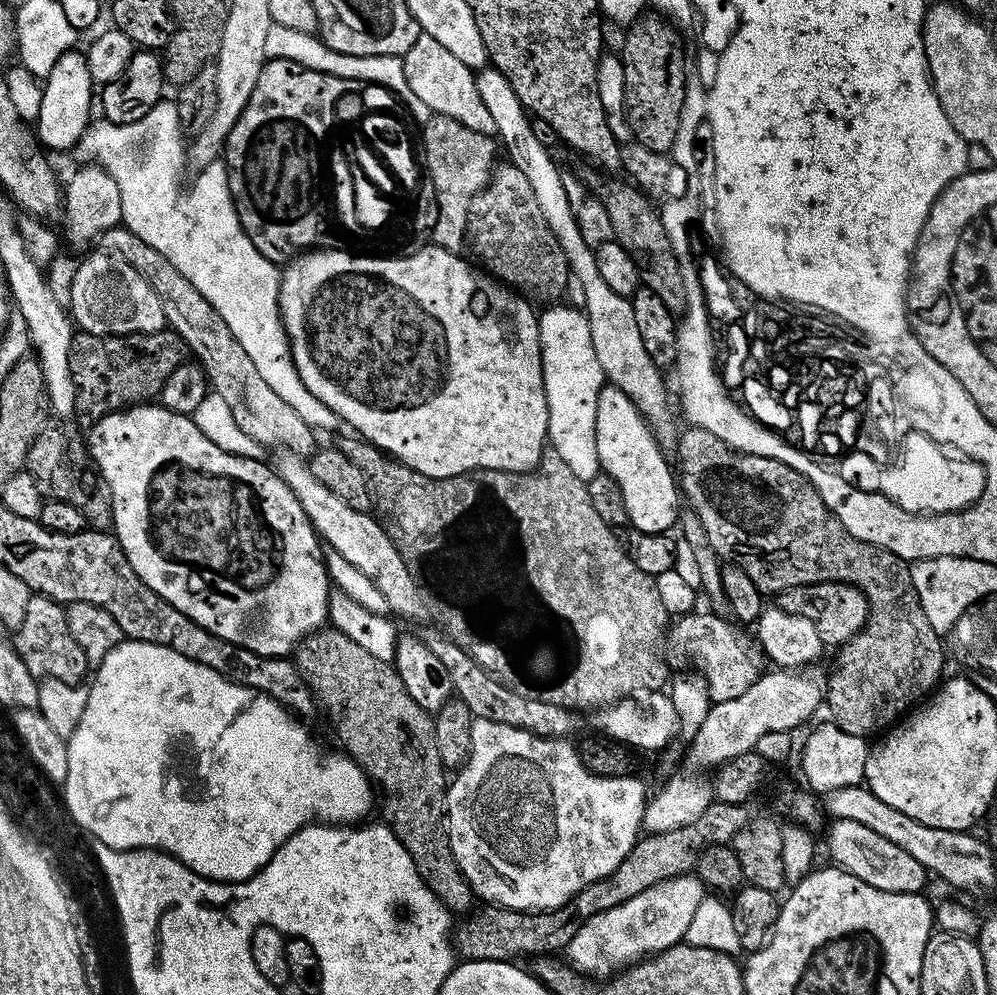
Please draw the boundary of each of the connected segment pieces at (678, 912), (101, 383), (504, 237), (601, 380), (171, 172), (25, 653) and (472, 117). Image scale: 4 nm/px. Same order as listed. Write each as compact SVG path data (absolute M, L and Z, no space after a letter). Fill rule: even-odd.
M696 874L658 882L625 904L602 910L586 920L568 943L567 963L586 976L608 978L625 971L638 960L664 952L684 940L691 916L705 895L706 888Z
M163 330L154 333L134 333L133 336L95 336L89 332L77 331L72 339L71 360L73 382L76 384L78 404L91 418L99 418L106 412L119 412L129 406L151 401L159 397L163 384L175 368L186 360L184 339L176 332Z
M488 186L470 202L468 207L468 236L470 237L470 244L472 240L477 254L484 259L485 265L483 264L483 267L495 279L505 285L515 286L517 289L525 288L525 290L520 289L525 293L539 290L544 296L563 297L560 295L567 290L568 280L570 282L570 271L566 256L563 254L557 238L551 233L550 227L542 218L534 192L527 193L517 188L497 191Z
M556 302L553 308L548 308L545 312L539 313L540 322L540 353L542 354L542 374L544 375L544 389L546 390L546 406L548 407L548 444L562 458L562 462L566 462L566 466L570 466L570 470L574 474L574 478L582 478L584 481L593 480L601 471L600 459L598 458L598 438L596 437L596 415L598 414L598 398L600 392L606 386L604 372L598 364L598 357L594 352L594 344L591 342L590 326L588 318L579 307L567 308L566 305L560 304L564 302Z
M161 98L142 118L129 124L112 124L105 118L93 119L82 134L79 151L84 151L88 158L95 158L106 166L114 182L118 182L118 194L122 198L123 227L142 238L142 242L154 246L154 250L165 256L192 283L194 290L198 290L198 294L202 294L202 298L206 298L206 302L210 302L210 306L214 306L214 310L222 314L222 322L226 322L226 326L230 326L230 334L234 334L234 338L242 342L242 350L250 354L254 366L258 366L258 374L262 374L262 379L273 388L274 394L289 403L298 416L314 430L332 430L339 426L339 417L310 393L292 361L292 347L288 344L288 335L280 317L281 269L264 257L244 233L239 211L233 204L228 188L225 165L217 162L203 168L189 192L184 192L180 185L180 175L186 169L186 140L182 135L176 103L175 99ZM176 211L180 211L180 221L171 224L168 219Z
M33 594L30 602L26 602L26 615L14 630L14 647L26 670L35 678L56 677L67 684L79 684L85 679L84 671L89 671L90 665L82 646L78 646L74 634L70 634L64 610L65 605L57 600Z
M422 32L418 41L414 42L402 59L408 85L430 112L454 118L467 129L477 130L478 133L491 136L497 133L495 122L474 84L473 69L456 60L454 55L443 48L435 38Z

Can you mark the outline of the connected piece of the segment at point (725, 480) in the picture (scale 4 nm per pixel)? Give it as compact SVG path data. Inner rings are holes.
M688 426L685 429L679 433L674 449L674 456L680 459L678 487L692 511L701 519L709 544L721 561L734 562L749 575L754 586L760 590L769 588L772 594L784 592L795 584L826 583L829 580L853 584L862 590L868 599L868 620L861 632L839 645L836 669L826 680L826 709L832 715L831 723L847 734L872 738L893 727L909 709L919 705L945 675L945 641L926 618L914 588L909 561L890 550L854 538L827 508L815 486L801 472L786 466L786 462L737 452L710 434L710 430L701 427Z

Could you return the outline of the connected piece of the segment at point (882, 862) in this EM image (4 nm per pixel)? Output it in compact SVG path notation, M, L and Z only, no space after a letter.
M833 819L827 828L826 844L828 856L832 859L829 861L835 867L849 872L862 882L877 887L878 890L901 892L902 894L925 891L930 880L929 871L917 859L912 858L905 850L882 837L877 831L870 830L869 827L859 822L840 819Z

